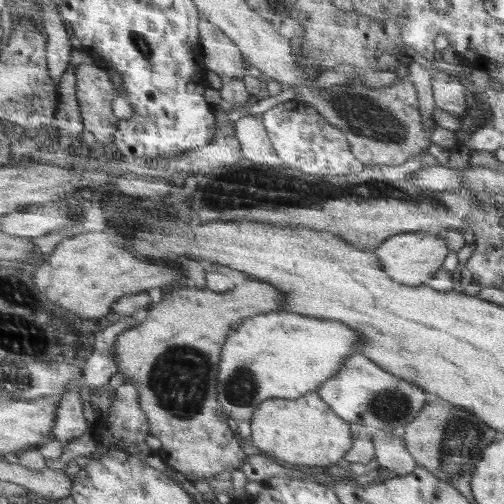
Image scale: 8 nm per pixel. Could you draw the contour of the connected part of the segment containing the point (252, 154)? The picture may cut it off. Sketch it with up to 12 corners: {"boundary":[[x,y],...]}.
{"boundary":[[241,112],[234,130],[244,159],[287,166],[265,125]]}

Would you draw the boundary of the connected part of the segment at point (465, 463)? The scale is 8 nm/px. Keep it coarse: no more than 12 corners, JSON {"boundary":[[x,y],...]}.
{"boundary":[[432,397],[405,426],[418,468],[470,502],[470,472],[496,432]]}

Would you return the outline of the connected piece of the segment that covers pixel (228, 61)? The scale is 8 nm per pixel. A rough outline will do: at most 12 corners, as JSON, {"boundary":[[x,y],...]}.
{"boundary":[[201,20],[209,70],[242,79],[241,50],[214,22]]}

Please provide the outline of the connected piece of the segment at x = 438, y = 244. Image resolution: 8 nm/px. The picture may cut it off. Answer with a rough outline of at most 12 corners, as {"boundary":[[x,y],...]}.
{"boundary":[[428,231],[391,236],[378,248],[386,274],[425,284],[448,255]]}

